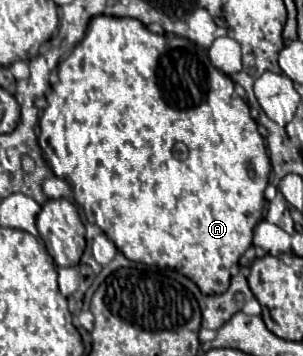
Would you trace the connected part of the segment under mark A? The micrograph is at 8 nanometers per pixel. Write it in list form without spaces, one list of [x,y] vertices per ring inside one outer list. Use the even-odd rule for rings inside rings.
[[[96,16],[80,46],[72,50],[72,54],[58,64],[60,82],[52,86],[48,96],[46,110],[40,114],[40,138],[38,144],[46,156],[50,156],[50,146],[56,156],[58,176],[72,188],[74,200],[84,208],[86,216],[92,216],[92,222],[116,244],[116,248],[134,262],[172,268],[190,278],[202,294],[222,294],[230,286],[230,268],[240,260],[240,256],[252,246],[252,232],[256,224],[264,218],[264,190],[270,178],[270,158],[266,154],[264,138],[258,132],[256,122],[250,116],[248,104],[234,92],[234,82],[224,72],[216,70],[208,60],[208,54],[202,46],[178,38],[178,46],[172,46],[168,36],[158,36],[146,30],[146,26],[134,18],[112,18],[112,16]],[[182,142],[188,146],[188,158],[180,160],[174,156],[174,144]]]

